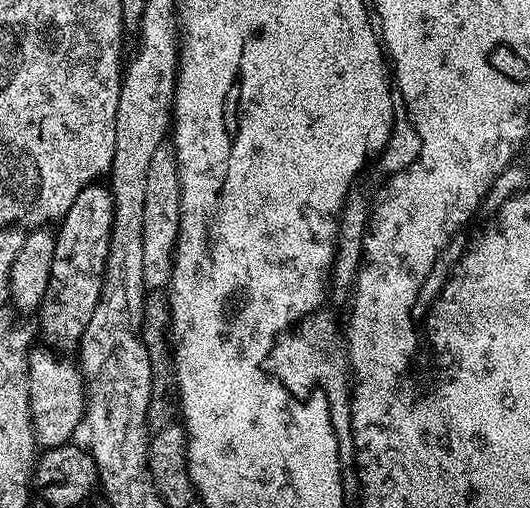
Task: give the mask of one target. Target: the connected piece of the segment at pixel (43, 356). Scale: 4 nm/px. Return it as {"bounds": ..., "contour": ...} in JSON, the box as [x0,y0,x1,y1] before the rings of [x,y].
{"bounds":[28,346,86,450],"contour":[[[41,346],[31,347],[30,357],[28,358],[28,394],[30,395],[30,421],[34,427],[34,442],[39,449],[45,450],[48,448],[55,448],[61,444],[71,443],[75,439],[74,431],[79,431],[80,425],[83,423],[84,417],[86,415],[86,385],[84,383],[84,377],[80,371],[79,365],[77,363],[71,362],[69,364],[69,359],[63,358],[61,355],[55,354],[49,347]]]}

